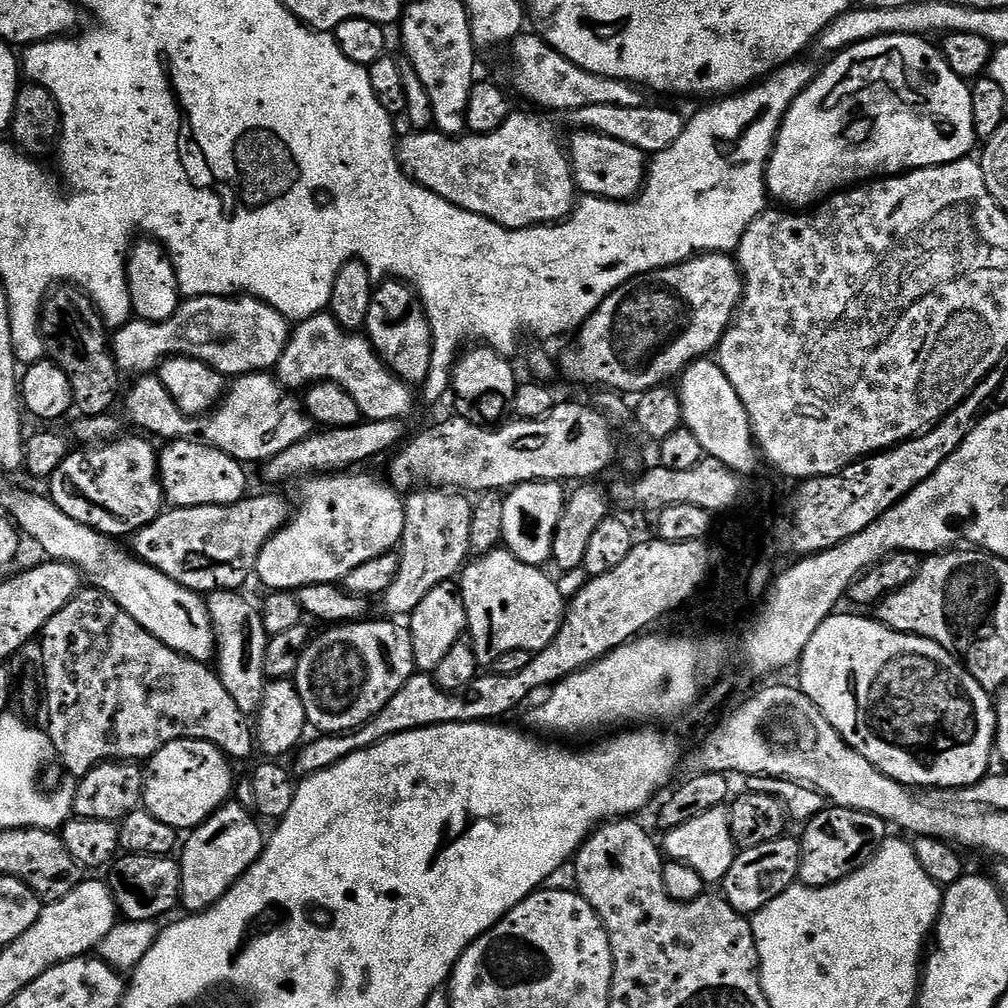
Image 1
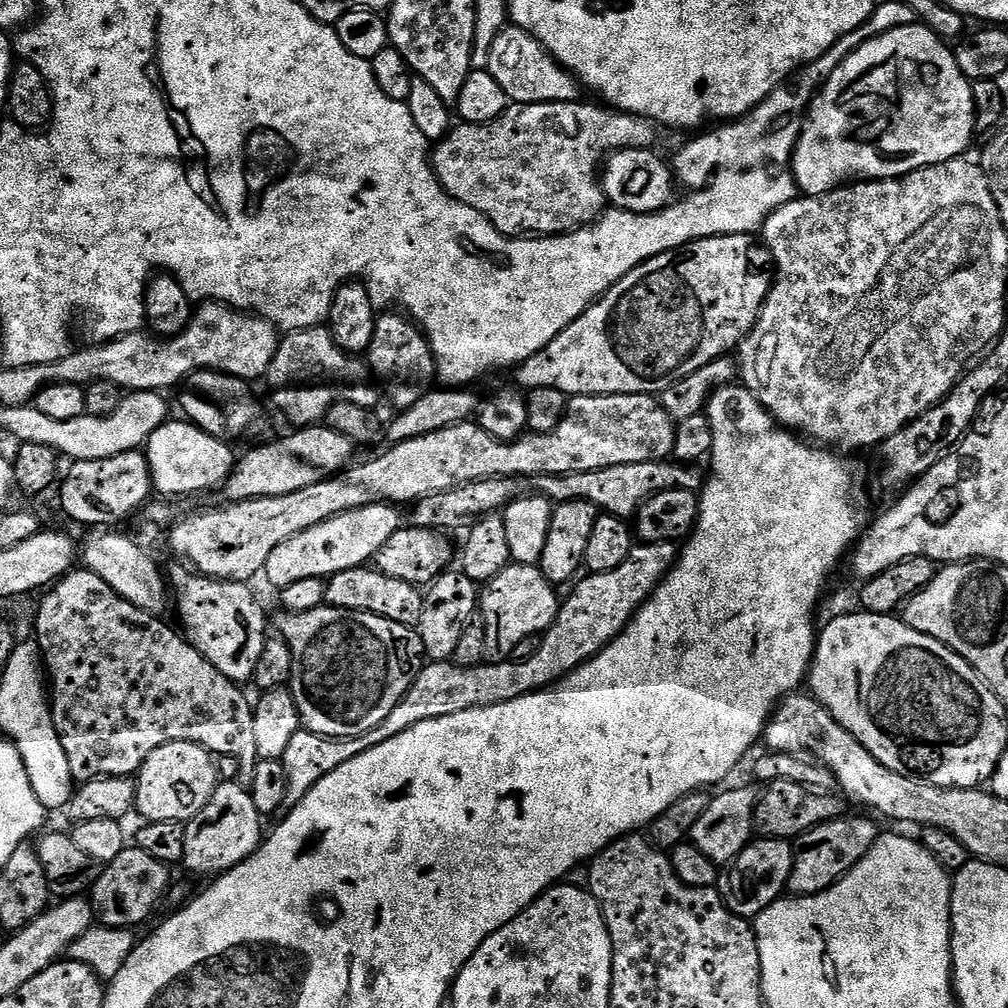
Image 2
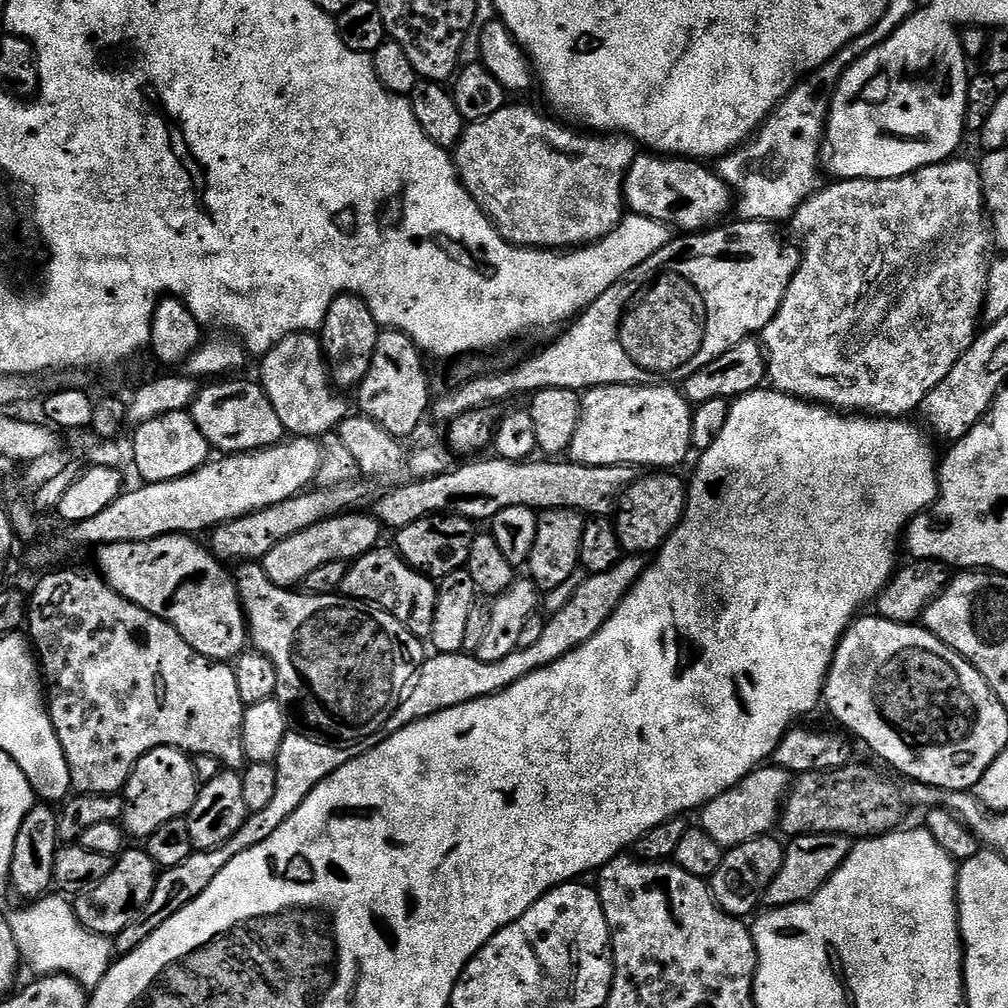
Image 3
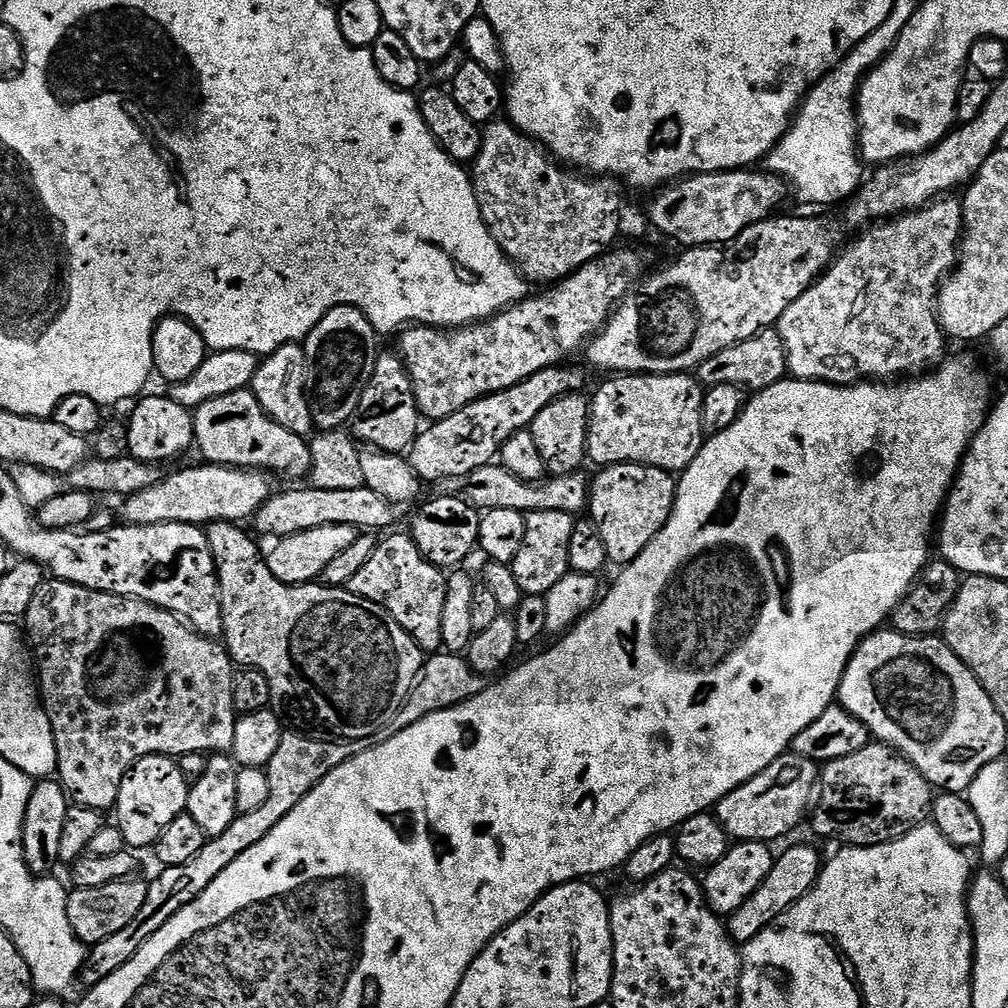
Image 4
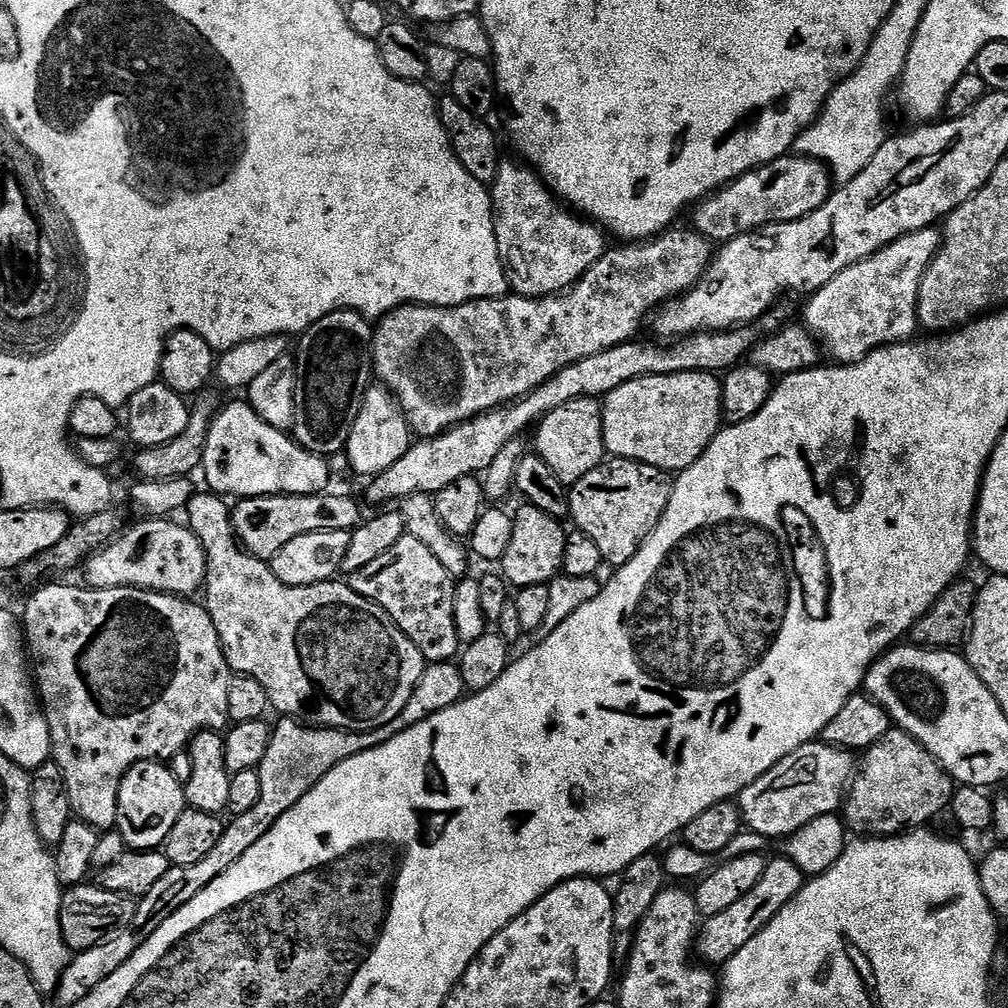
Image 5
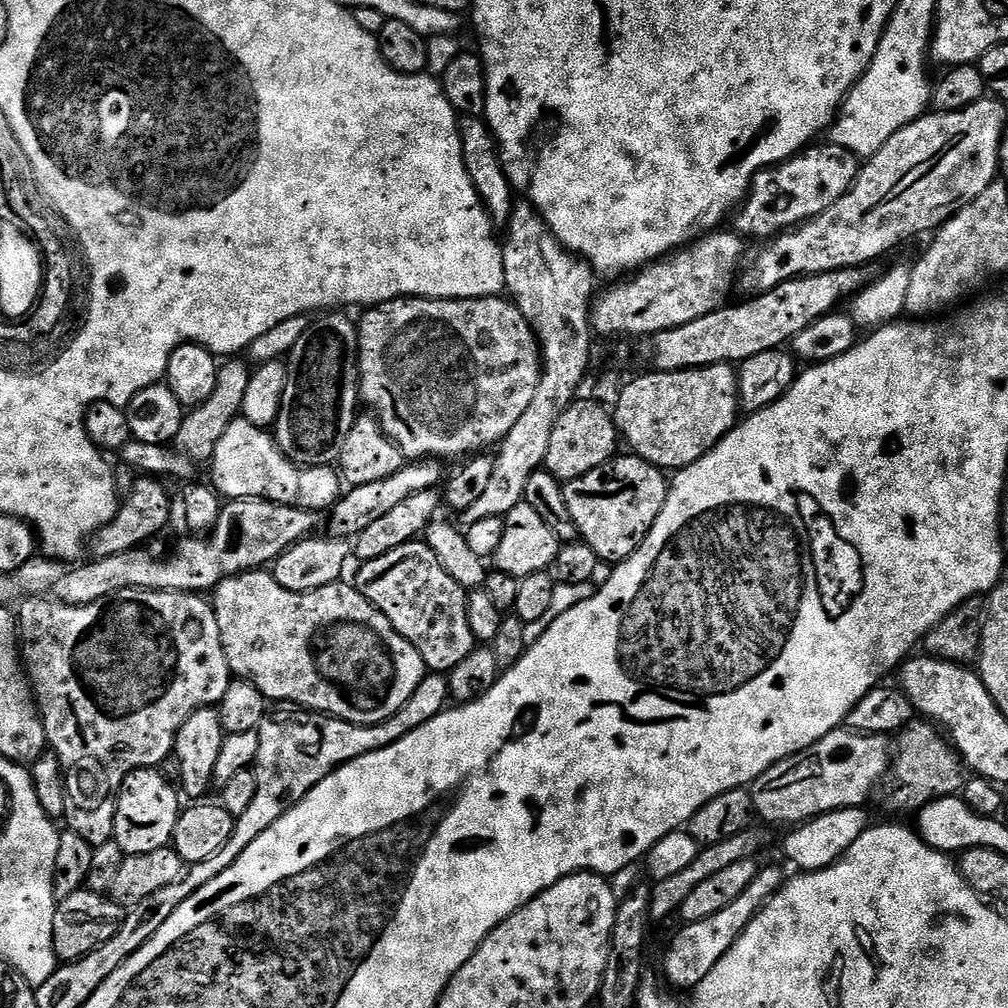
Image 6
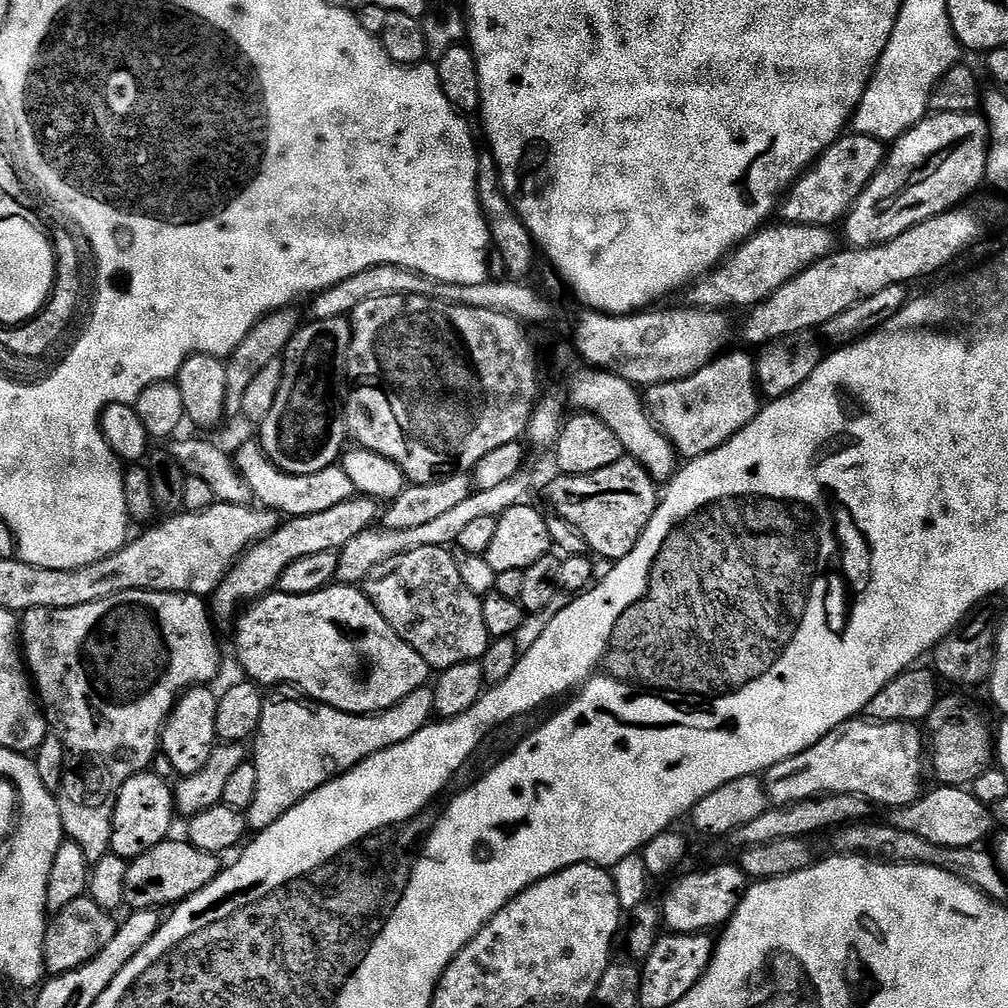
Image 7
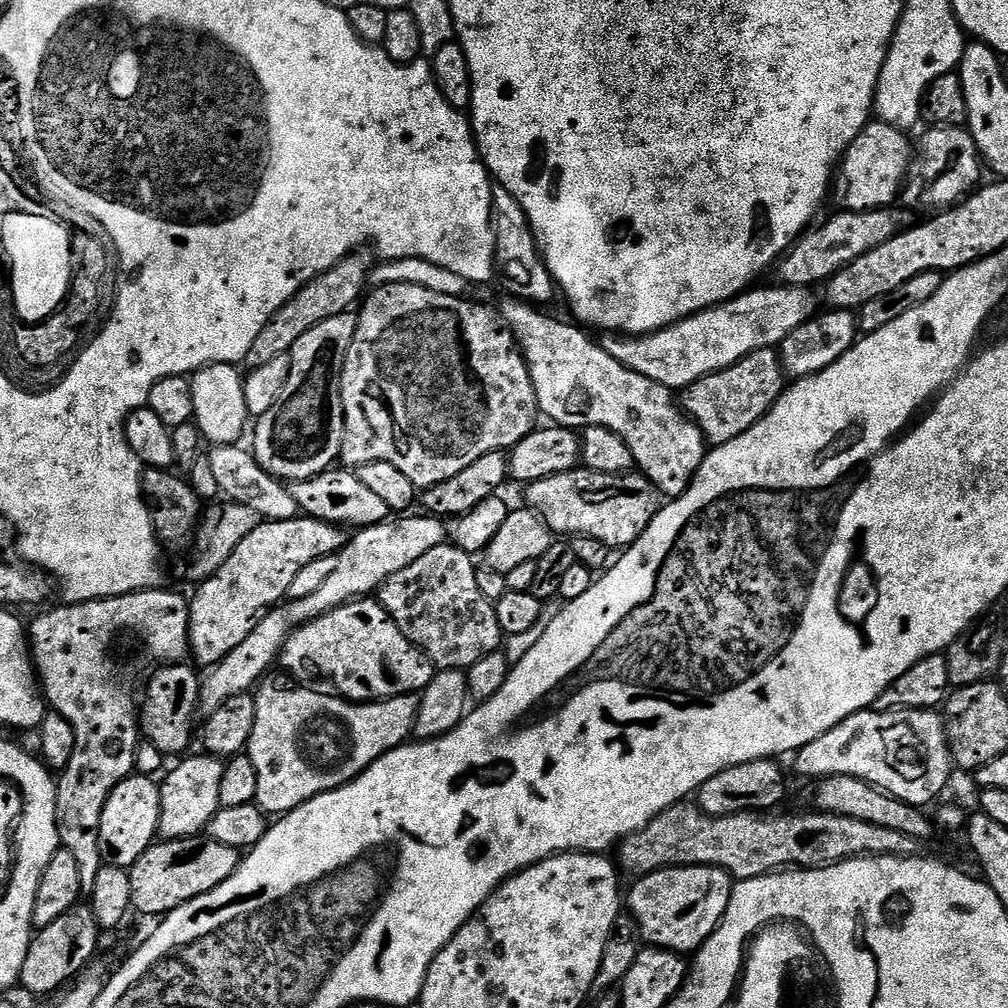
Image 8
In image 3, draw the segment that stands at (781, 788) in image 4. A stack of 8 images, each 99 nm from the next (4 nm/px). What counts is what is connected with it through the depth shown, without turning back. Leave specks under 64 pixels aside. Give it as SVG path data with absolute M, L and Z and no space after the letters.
M761 766L757 768L756 771L751 772L746 778L739 780L733 788L718 794L718 798L714 798L711 802L704 805L699 813L699 816L701 815L700 820L698 820L699 827L704 828L706 834L710 834L710 838L714 838L714 842L718 842L718 846L722 846L725 850L737 848L740 844L750 842L759 836L769 835L777 827L780 810L784 798L788 794L788 789L792 786L793 779L793 773L787 772L784 768L775 766Z

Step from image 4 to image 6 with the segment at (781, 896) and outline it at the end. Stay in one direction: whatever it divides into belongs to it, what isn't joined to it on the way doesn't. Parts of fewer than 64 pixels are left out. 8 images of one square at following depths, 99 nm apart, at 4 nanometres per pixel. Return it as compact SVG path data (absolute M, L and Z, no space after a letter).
M768 864L765 868L763 865L757 871L754 882L750 882L750 886L746 886L746 890L742 890L742 895L734 898L734 902L730 902L730 906L726 906L726 910L718 910L718 914L714 914L710 918L702 918L702 922L684 924L681 932L669 942L668 949L664 952L665 977L663 976L663 979L676 990L697 988L702 982L702 978L706 978L706 974L710 974L710 970L714 970L714 966L718 966L722 954L726 954L726 950L730 950L730 946L734 946L734 942L738 942L742 930L746 930L746 926L750 926L752 919L765 908L772 899L772 895L785 882L786 875L784 876L783 870L778 865Z

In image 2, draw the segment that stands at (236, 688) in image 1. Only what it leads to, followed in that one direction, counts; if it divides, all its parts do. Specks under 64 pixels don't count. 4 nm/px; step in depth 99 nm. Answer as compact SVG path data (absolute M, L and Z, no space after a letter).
M176 566L180 568L167 569L166 580L170 585L170 596L176 599L176 612L180 615L179 627L182 629L183 635L186 637L188 643L193 644L193 646L198 650L198 654L202 654L202 658L206 658L206 662L210 662L210 666L214 666L214 670L218 670L218 674L222 674L226 678L230 678L238 685L244 686L252 680L252 675L254 674L254 666L258 666L258 657L262 654L262 646L264 645L266 637L270 632L270 624L264 621L264 608L262 605L256 601L256 596L254 593L248 589L249 585L247 583L241 582L239 580L215 580L212 576L201 576L199 572L187 567L187 566Z

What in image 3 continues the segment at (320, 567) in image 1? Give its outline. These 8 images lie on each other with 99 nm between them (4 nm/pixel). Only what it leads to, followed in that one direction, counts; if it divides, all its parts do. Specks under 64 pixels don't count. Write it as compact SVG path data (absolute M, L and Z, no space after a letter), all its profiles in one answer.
M345 514L333 516L330 520L324 520L320 524L310 526L274 546L270 554L263 558L263 566L270 582L274 582L279 588L295 589L303 585L304 579L318 566L326 566L326 562L338 562L343 560L351 562L357 560L362 554L377 547L381 543L380 532L382 525L375 515L352 516L356 514Z

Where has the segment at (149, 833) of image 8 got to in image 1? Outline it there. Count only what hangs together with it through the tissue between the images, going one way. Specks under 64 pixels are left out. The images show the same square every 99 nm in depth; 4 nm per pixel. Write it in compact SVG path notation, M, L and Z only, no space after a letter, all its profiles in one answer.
M175 740L147 761L144 774L143 807L154 818L178 830L198 827L213 816L233 795L234 779L229 757L205 740Z

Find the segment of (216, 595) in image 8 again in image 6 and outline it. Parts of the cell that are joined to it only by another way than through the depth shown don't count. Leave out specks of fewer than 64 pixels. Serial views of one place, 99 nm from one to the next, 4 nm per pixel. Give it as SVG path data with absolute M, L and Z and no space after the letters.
M418 460L405 463L398 474L390 474L390 478L381 478L379 482L370 482L357 488L349 487L331 507L332 517L329 520L327 517L326 520L326 528L327 524L329 528L327 531L336 538L360 536L366 526L371 526L376 519L382 518L389 510L394 510L394 506L399 506L405 498L410 498L410 494L418 494L431 488L439 489L446 480L444 468L445 465L438 460Z

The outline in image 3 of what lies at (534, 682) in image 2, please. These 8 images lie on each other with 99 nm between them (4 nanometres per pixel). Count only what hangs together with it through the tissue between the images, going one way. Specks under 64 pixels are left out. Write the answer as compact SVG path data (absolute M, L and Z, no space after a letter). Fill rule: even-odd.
M624 554L620 561L610 566L610 570L602 570L602 574L588 574L582 586L566 602L566 606L547 617L541 636L531 646L516 648L506 654L506 658L498 658L498 662L482 662L474 654L465 651L436 652L429 655L408 685L392 717L380 728L379 735L393 736L398 734L398 730L422 718L430 718L442 710L452 710L454 706L462 706L466 702L474 702L478 698L486 698L490 694L506 690L528 674L534 674L534 670L542 670L558 662L558 658L570 654L578 646L590 642L590 638L594 638L594 634L602 630L614 610L618 610L632 585L644 573L645 567L643 555ZM289 730L286 738L282 738L282 750L278 750L274 761L278 770L278 794L274 794L274 799L264 809L249 812L242 830L238 830L238 834L234 834L234 838L227 840L223 846L211 848L205 852L193 851L192 856L186 858L186 862L173 868L165 868L157 875L154 894L144 907L144 911L140 913L138 919L130 922L130 926L126 926L126 930L122 930L114 938L114 948L120 956L130 954L135 948L142 946L142 942L146 942L146 938L150 938L150 934L154 934L154 930L158 930L158 926L166 922L166 918L170 918L178 910L182 910L182 906L198 898L202 890L206 890L206 886L210 886L210 882L214 882L214 878L222 874L224 867L234 858L238 858L238 854L266 842L266 838L270 838L270 834L274 834L274 830L278 830L278 826L282 826L282 822L286 822L286 818L290 818L290 814L294 814L294 810L298 810L298 806L306 802L308 795L322 781L328 780L330 774L346 766L346 762L361 756L366 749L378 746L381 737L366 736L363 737L362 743L324 740L315 740L312 736L303 736L296 730Z

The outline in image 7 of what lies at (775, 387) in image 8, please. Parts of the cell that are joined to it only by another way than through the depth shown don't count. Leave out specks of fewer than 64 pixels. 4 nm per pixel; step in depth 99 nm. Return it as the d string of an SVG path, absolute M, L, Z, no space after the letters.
M731 352L717 356L712 363L686 378L654 384L647 389L646 404L650 415L659 424L660 431L674 441L681 457L691 458L712 452L734 438L734 434L742 431L760 413L762 393L756 379L757 361L748 352Z

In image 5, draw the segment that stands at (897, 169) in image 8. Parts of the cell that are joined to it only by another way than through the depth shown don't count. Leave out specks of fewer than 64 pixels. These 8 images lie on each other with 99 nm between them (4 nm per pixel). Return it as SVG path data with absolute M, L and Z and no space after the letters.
M789 154L774 162L753 168L731 184L716 189L711 196L699 200L691 209L691 227L713 242L727 242L747 232L765 228L767 224L785 224L814 214L834 191L834 177L821 160Z

